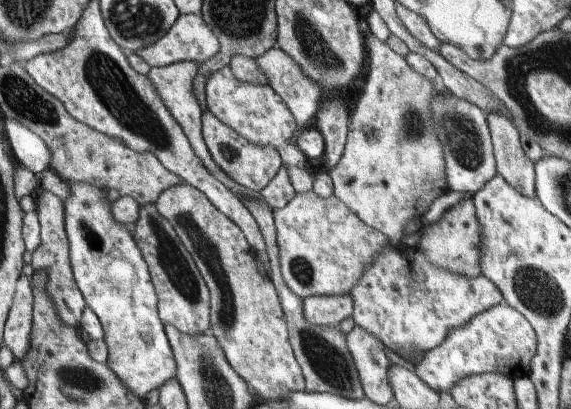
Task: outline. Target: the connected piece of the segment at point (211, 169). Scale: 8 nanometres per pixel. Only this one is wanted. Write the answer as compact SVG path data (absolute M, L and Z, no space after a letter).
M183 60L178 62L170 63L163 67L151 66L147 77L149 78L150 84L153 89L156 90L157 95L161 98L164 106L169 110L171 117L177 122L177 125L181 128L181 131L185 134L187 141L189 142L190 148L193 153L201 160L201 163L206 167L207 171L212 174L217 181L221 182L233 195L238 198L252 198L253 200L260 199L259 192L253 192L244 188L243 186L237 185L212 159L205 147L202 133L200 132L200 105L197 103L197 98L193 93L193 80L195 75L200 68L203 68L207 73L205 67L201 67L196 62L191 60Z

